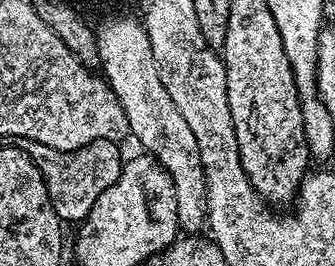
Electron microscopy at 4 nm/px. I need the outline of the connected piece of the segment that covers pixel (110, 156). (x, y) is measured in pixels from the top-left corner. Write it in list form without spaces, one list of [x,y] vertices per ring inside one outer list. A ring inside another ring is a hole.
[[[97,139],[73,151],[57,151],[36,141],[23,141],[21,147],[31,156],[33,163],[37,163],[45,179],[49,199],[55,205],[60,221],[64,223],[86,221],[93,203],[97,203],[97,198],[108,187],[113,187],[113,183],[117,183],[125,160],[124,154],[119,154],[120,146],[109,139]]]

